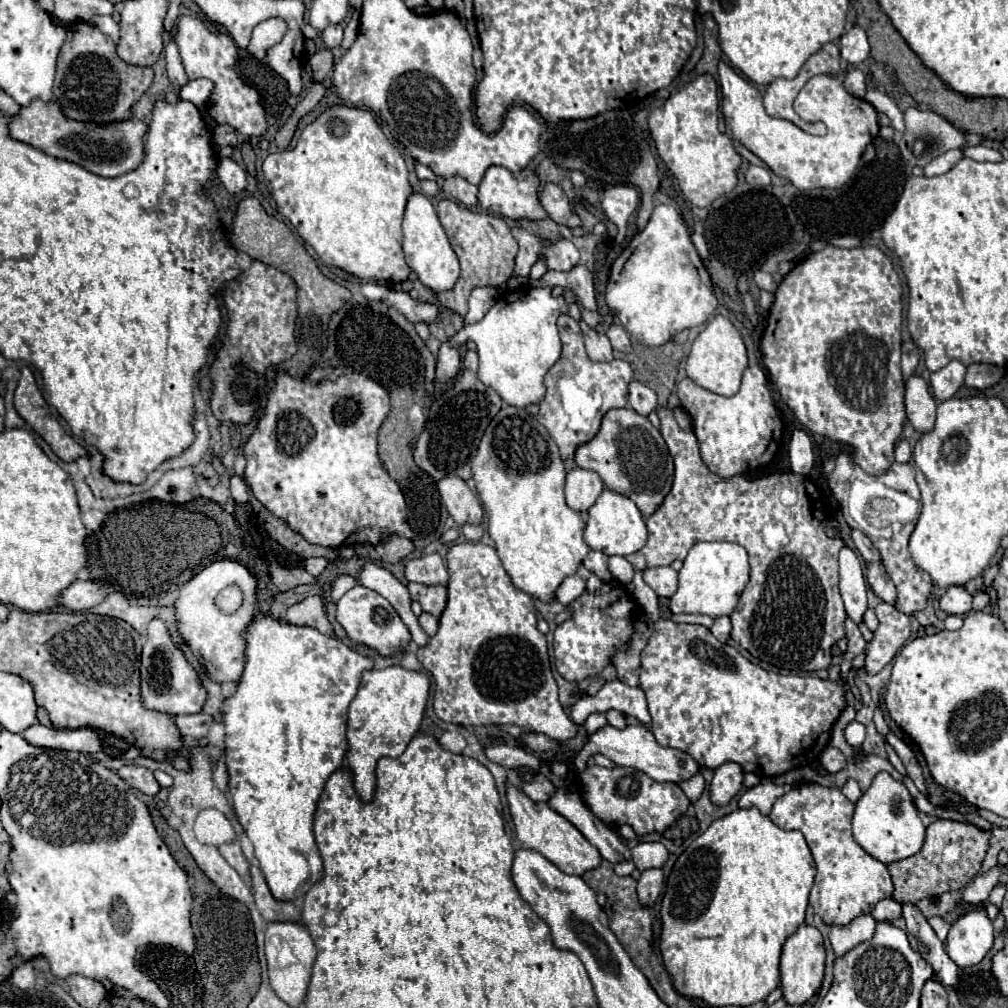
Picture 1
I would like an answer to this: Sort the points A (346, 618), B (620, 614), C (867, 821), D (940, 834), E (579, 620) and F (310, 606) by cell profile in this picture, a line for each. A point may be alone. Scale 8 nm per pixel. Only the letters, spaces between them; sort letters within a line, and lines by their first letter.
A
B E
C
D
F

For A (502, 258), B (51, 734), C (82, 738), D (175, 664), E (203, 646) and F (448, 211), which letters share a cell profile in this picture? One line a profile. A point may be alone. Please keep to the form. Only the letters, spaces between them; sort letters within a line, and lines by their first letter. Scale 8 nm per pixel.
A F
B C
D
E

